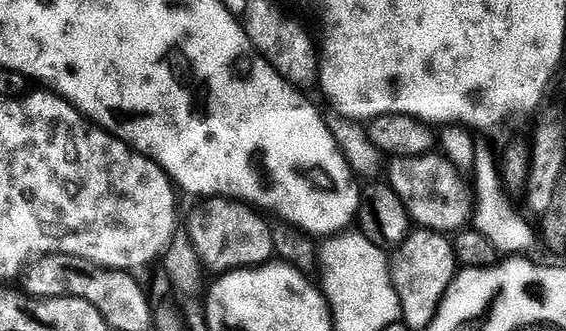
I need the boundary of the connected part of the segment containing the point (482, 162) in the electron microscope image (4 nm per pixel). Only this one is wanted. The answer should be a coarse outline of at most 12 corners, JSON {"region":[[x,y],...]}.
{"region":[[488,137],[475,139],[473,228],[503,256],[537,232],[517,216]]}

